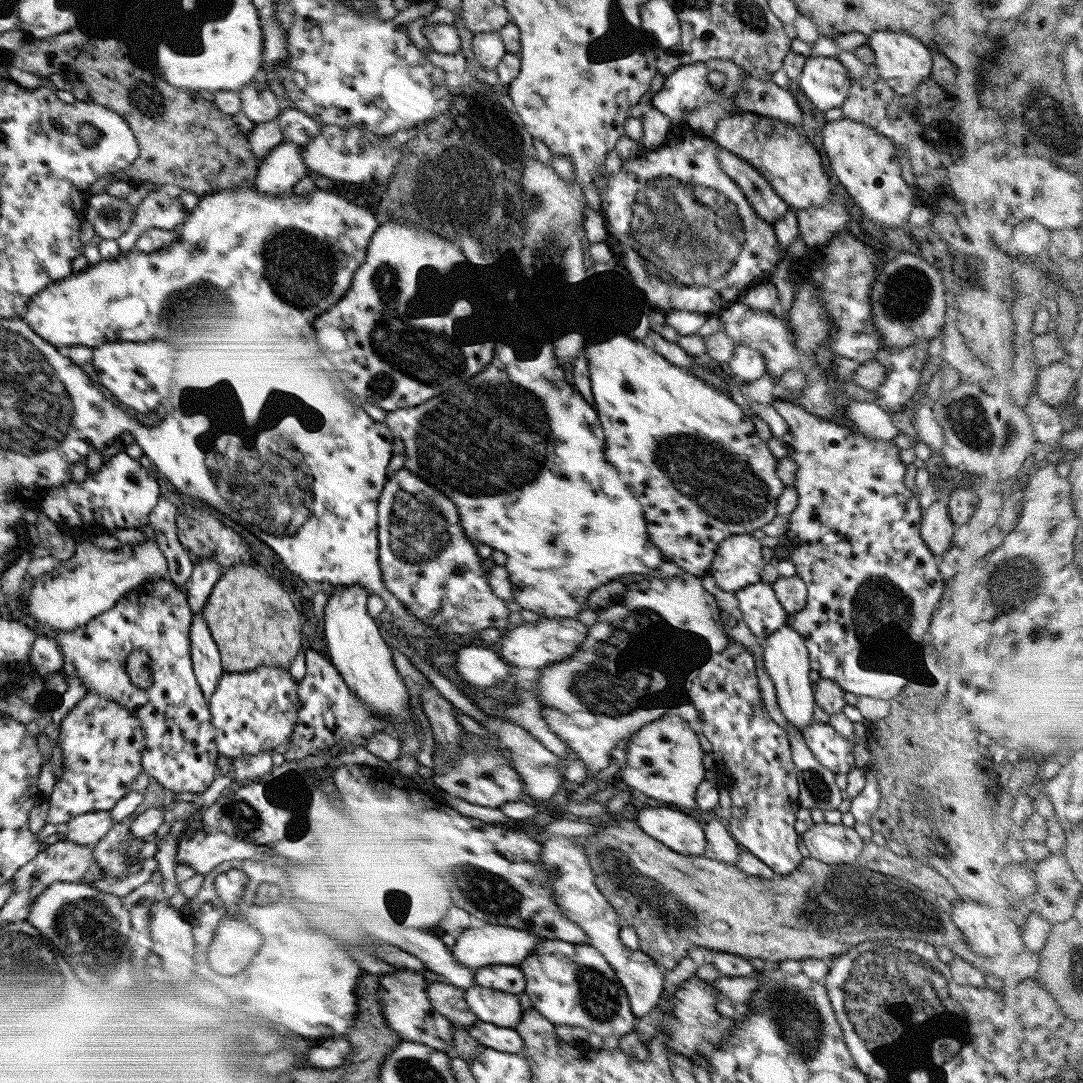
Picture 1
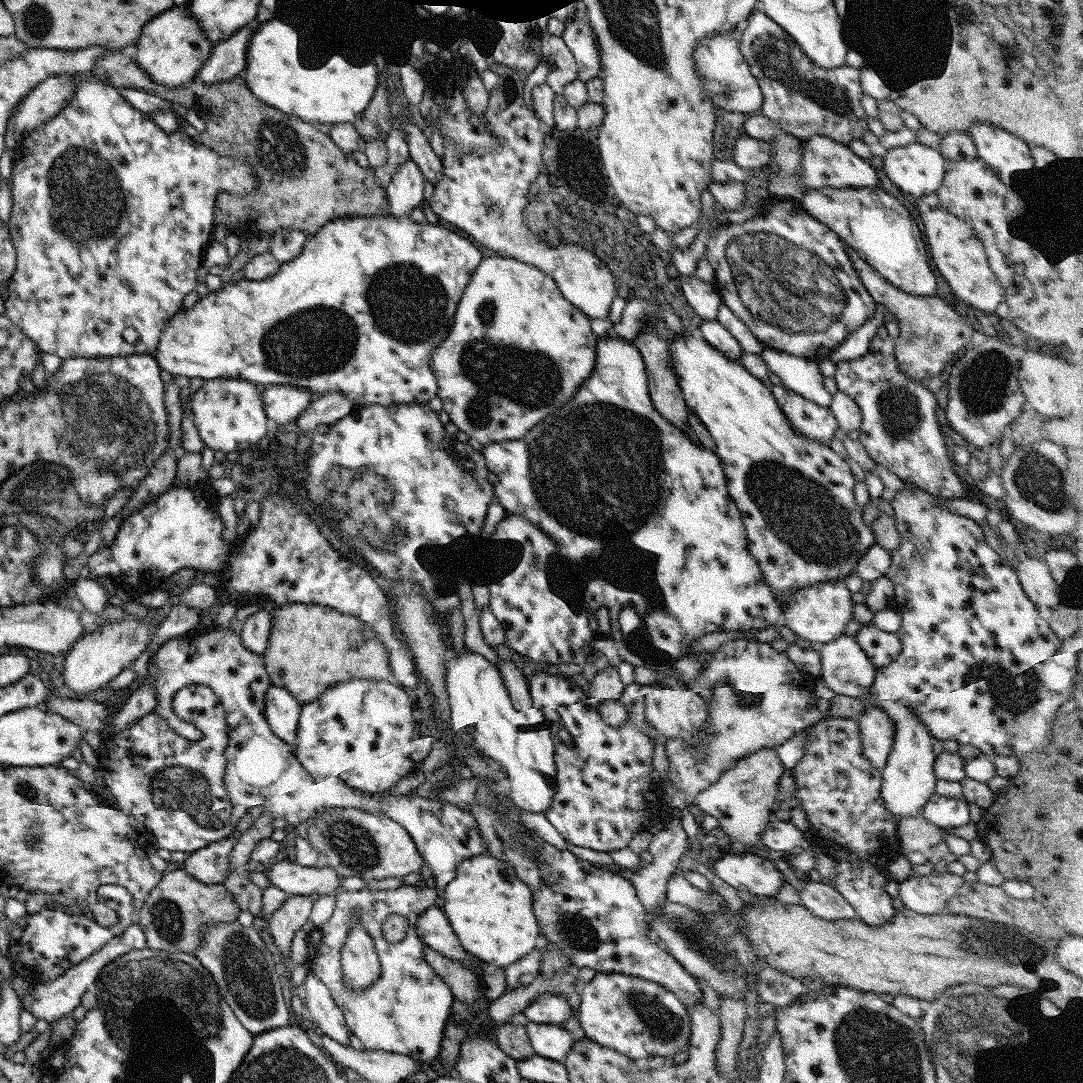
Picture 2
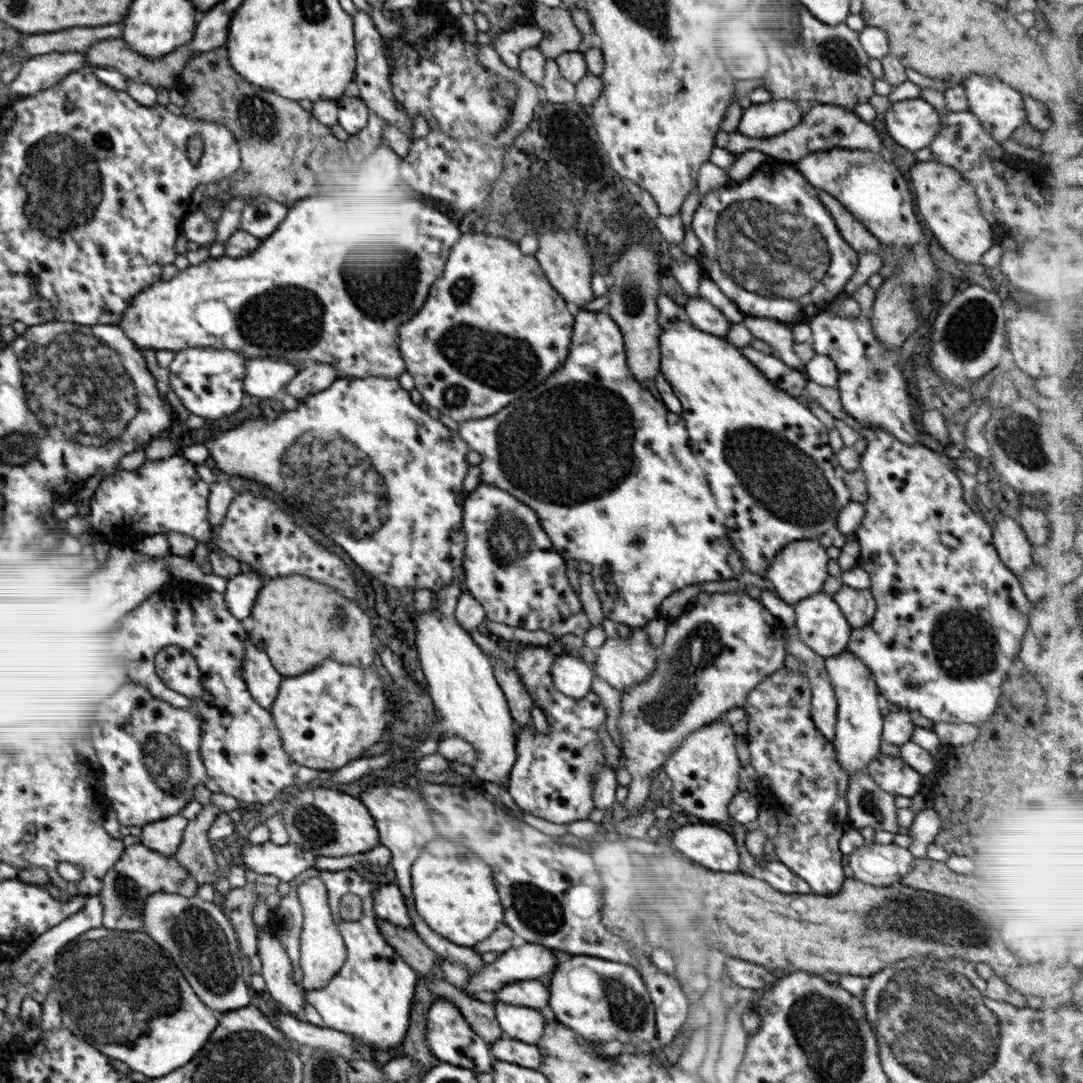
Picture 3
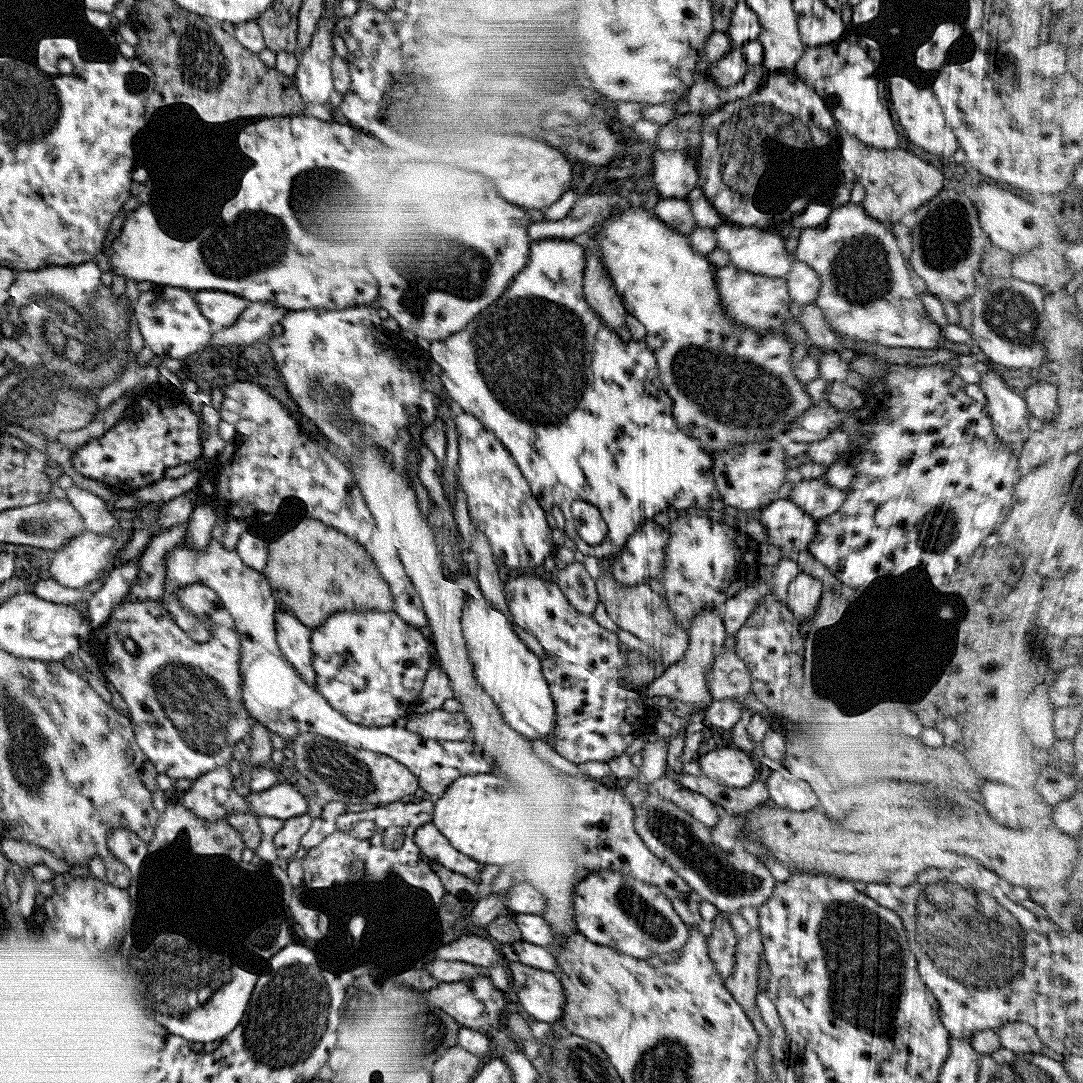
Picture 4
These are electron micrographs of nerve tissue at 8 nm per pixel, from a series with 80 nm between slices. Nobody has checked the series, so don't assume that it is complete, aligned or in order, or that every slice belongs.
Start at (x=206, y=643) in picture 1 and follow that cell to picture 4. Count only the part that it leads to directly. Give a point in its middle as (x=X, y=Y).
(x=293, y=636)

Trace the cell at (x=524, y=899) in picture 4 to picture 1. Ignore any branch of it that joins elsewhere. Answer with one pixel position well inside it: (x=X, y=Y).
(x=511, y=980)

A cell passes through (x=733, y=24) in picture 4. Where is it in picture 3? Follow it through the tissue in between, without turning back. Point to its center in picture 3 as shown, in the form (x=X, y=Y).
(x=763, y=120)

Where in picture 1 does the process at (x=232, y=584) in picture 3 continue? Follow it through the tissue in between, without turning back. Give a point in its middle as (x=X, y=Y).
(x=197, y=590)

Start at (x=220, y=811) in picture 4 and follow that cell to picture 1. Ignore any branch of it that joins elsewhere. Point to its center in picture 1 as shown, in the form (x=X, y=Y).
(x=92, y=828)

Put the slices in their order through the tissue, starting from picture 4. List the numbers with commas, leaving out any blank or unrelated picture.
4, 2, 3, 1

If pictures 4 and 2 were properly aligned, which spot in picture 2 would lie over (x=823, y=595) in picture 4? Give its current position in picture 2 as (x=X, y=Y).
(x=902, y=736)

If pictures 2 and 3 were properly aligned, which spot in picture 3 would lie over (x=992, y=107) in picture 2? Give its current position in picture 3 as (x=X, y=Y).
(x=985, y=57)

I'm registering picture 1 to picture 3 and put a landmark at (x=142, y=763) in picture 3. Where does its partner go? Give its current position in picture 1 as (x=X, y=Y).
(x=92, y=759)

